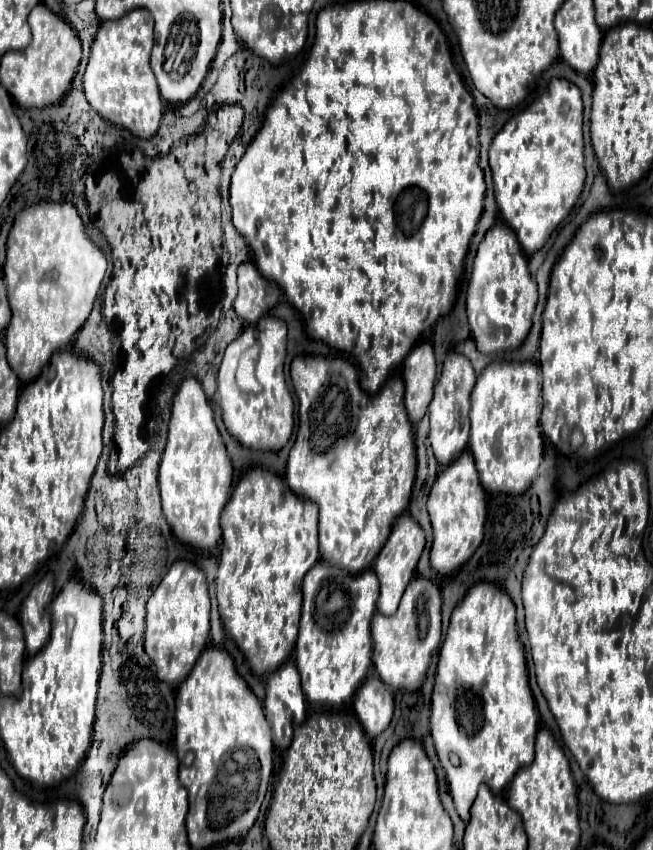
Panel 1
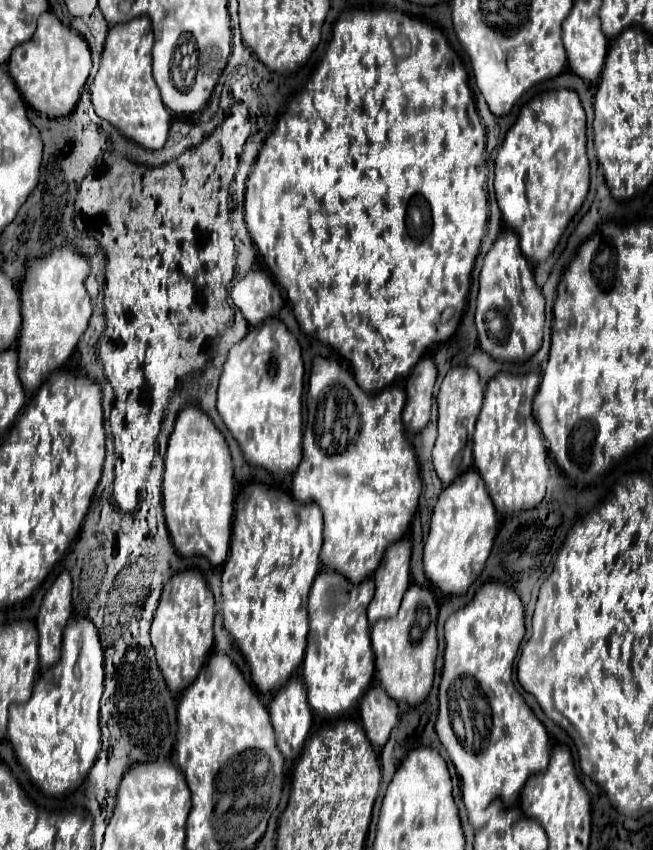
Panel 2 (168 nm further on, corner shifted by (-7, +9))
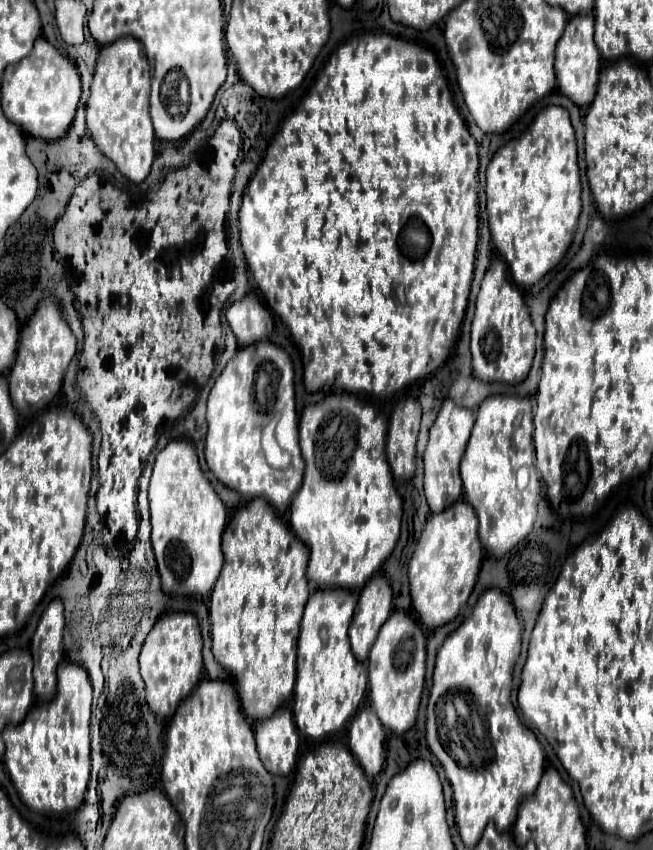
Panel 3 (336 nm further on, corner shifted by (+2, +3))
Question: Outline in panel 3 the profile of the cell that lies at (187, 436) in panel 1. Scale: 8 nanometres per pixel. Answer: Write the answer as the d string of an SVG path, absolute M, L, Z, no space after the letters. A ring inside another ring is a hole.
M171 441L157 455L149 483L149 511L151 547L163 591L171 597L205 597L213 589L223 565L221 535L227 523L227 509L203 475L191 441Z

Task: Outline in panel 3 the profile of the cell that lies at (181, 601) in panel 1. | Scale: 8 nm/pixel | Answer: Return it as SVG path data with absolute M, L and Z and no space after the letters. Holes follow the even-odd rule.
M165 613L159 617L151 633L143 643L139 657L141 677L145 681L149 709L159 719L171 719L177 707L193 693L193 687L203 677L203 657L201 657L201 629L193 613Z

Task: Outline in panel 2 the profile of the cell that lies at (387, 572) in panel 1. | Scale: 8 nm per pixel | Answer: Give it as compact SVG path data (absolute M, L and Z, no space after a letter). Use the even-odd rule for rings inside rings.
M404 537L398 545L390 545L390 549L386 549L386 557L382 559L382 565L378 565L378 573L374 573L376 595L368 605L370 623L382 617L396 617L400 601L410 587L410 555L410 537Z

